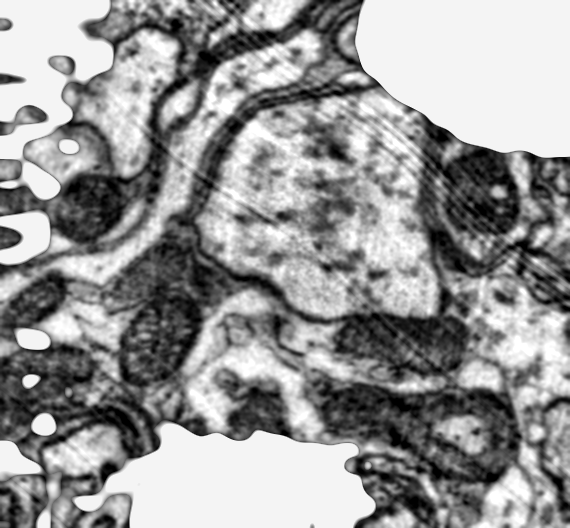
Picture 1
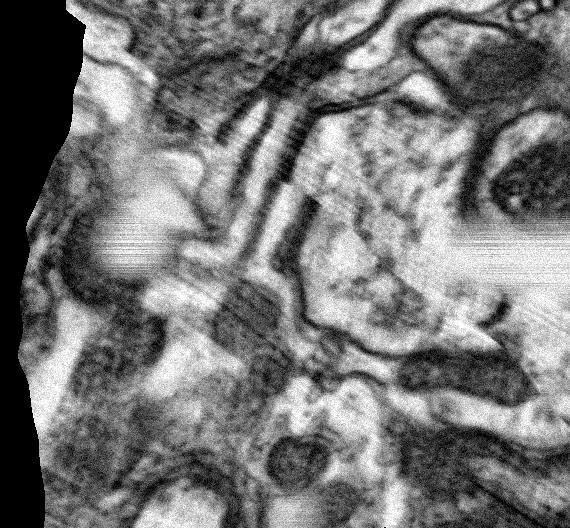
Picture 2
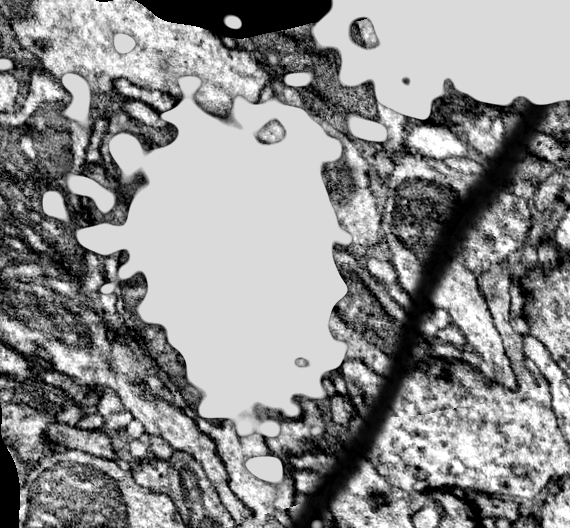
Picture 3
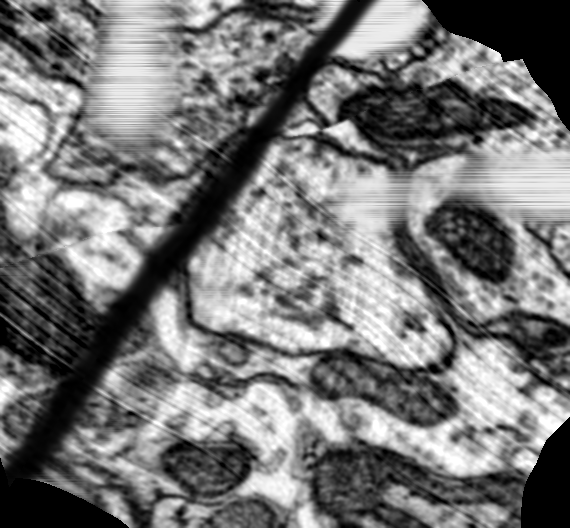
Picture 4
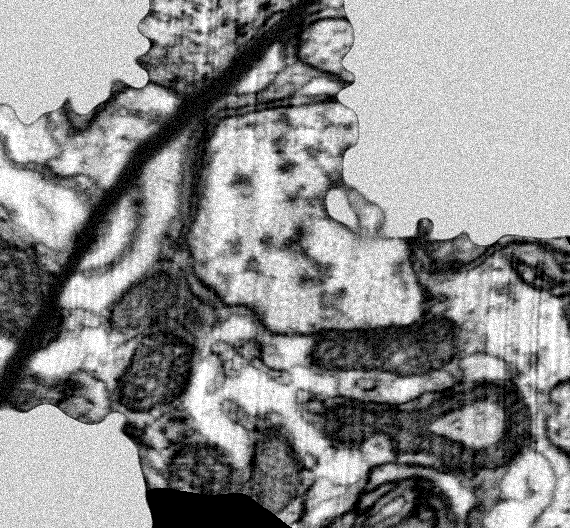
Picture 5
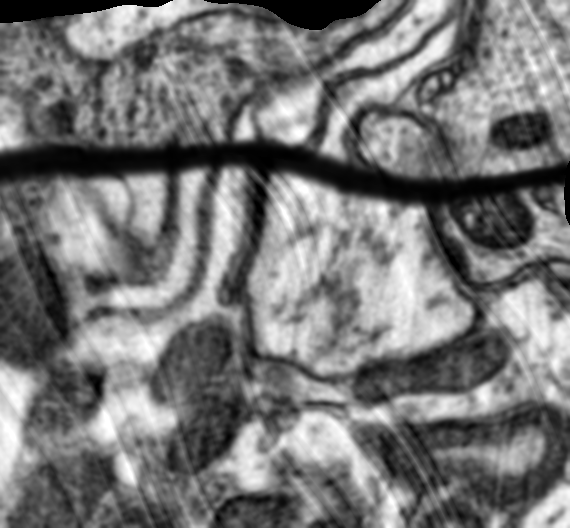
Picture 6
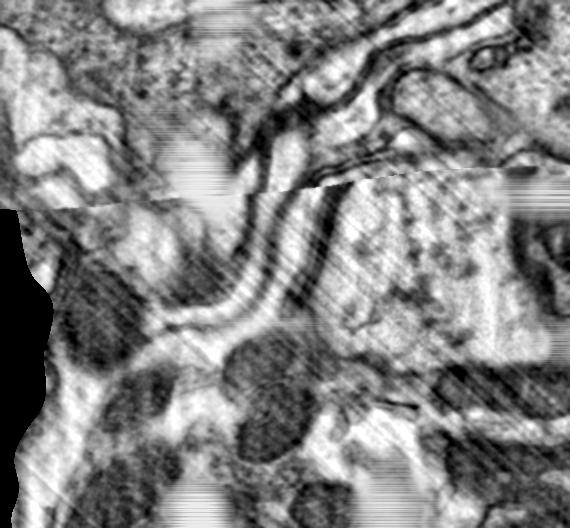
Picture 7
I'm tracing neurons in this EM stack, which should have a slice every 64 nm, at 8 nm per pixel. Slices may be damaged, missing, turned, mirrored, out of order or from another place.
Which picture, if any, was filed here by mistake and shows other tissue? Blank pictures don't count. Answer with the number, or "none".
3

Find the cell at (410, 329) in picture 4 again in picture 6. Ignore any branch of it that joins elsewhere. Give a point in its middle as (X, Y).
(345, 264)

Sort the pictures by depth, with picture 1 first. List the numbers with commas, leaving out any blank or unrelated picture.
1, 5, 7, 6, 2, 4

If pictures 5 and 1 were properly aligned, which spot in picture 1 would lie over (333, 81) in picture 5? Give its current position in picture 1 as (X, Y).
(360, 76)

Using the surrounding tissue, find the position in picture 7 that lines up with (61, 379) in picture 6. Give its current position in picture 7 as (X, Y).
(132, 390)

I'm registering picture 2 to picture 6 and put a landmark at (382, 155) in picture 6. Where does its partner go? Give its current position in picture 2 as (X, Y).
(446, 52)

